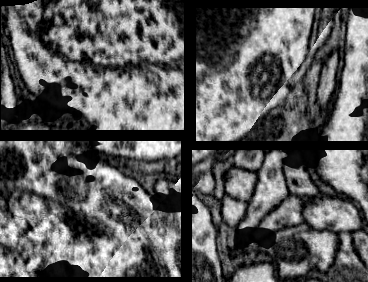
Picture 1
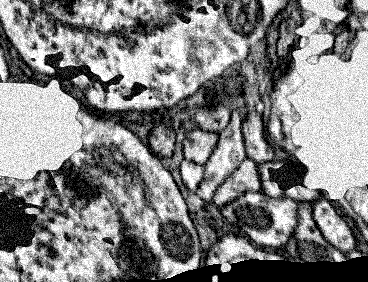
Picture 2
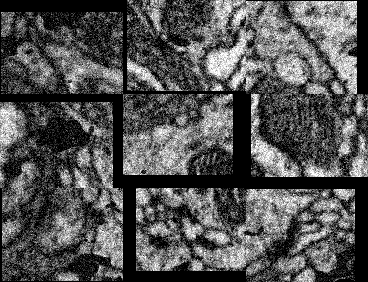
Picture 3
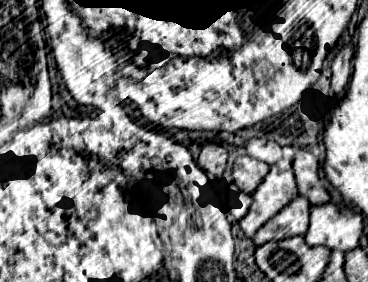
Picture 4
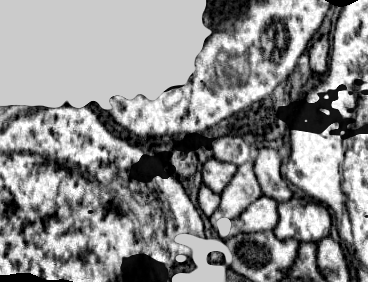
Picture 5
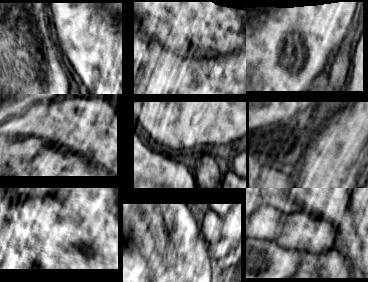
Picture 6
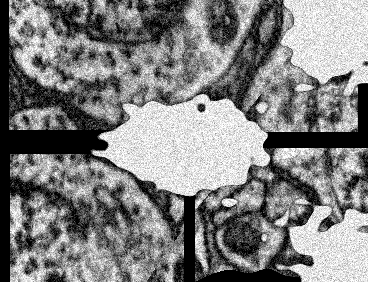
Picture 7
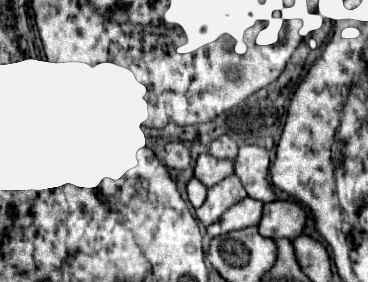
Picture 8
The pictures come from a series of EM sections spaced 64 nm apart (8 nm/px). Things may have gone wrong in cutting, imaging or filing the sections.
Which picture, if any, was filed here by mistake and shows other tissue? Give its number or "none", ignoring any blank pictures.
3

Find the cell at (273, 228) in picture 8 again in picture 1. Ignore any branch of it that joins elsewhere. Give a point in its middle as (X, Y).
(335, 214)

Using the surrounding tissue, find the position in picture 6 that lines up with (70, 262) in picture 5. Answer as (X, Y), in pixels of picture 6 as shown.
(71, 252)

